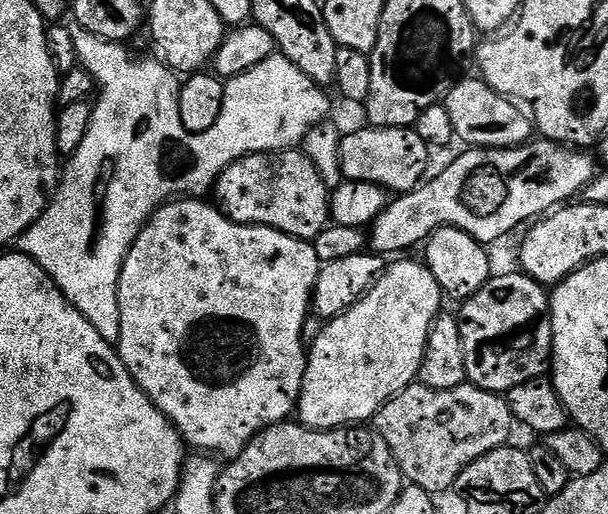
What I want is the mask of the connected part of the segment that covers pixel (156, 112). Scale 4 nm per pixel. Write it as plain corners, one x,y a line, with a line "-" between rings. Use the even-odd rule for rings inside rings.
76,26
73,29
72,48
76,51
77,58
80,59
77,60
79,67
85,68
91,74
92,79
96,81
98,89
98,95
92,104
90,130
86,130
86,138
82,138
82,146
78,146
78,150
74,155
67,157
60,174
59,186
52,193
48,206
44,209
42,215
21,234
18,248
19,251
24,252
30,258
34,258
34,262
38,262
38,266
42,266
42,270
46,270
46,274
50,274
50,278
54,278
58,290
62,290
62,294
67,300
92,323
94,330
98,330
98,334
102,334
104,341
116,346
120,343
120,331
122,330
122,318
120,317
120,307
118,306
118,286
120,285
122,266
126,262
126,254
130,254
130,246
138,238
140,229
147,224
157,208
161,204
169,203
173,198
207,197
215,189
216,180
222,174
222,170
226,170
226,166
230,166
235,160
241,160
244,156
250,156
254,152
283,152
303,145
308,131
312,128
317,128
319,124
325,123
329,119
328,111
331,110
332,104
328,101
327,94
324,93
327,91
321,85
314,83
306,74
302,74
302,70
298,70
298,66
294,66
294,62
290,62
290,58
273,54
266,58
266,62
258,62
258,66
246,70
241,76
231,77
225,83
222,114
218,118
218,122
214,122
214,126
210,126
210,130
188,132
186,126
182,126
182,114
178,114
181,81
178,79
177,73
173,72
167,64
159,59
156,59
157,61
143,60
142,57
135,56
132,52
127,52
124,49
127,47
123,43
107,40
98,34
90,34
90,30
85,28

